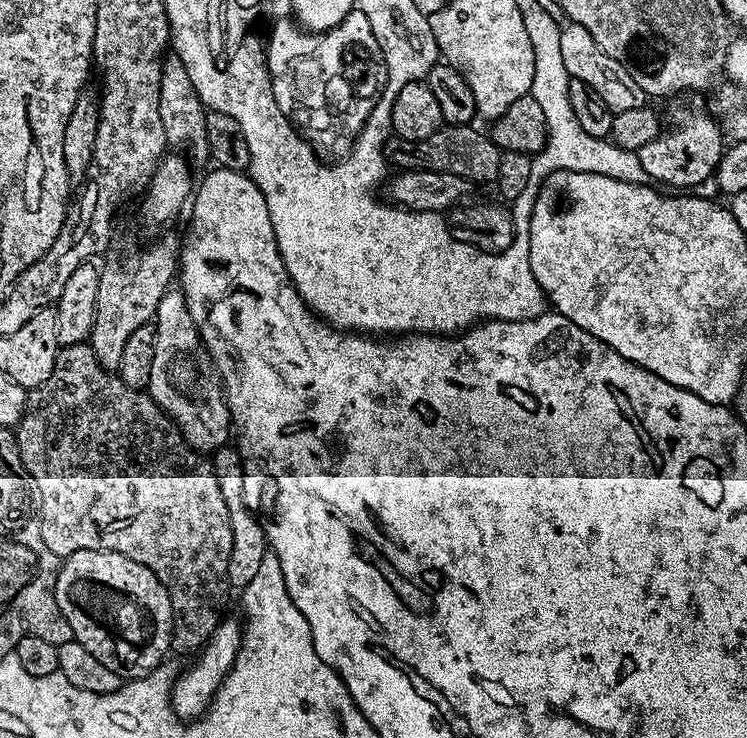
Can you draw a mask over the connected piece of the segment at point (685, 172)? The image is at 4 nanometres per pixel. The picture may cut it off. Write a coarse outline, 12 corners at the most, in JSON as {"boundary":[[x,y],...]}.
{"boundary":[[688,116],[642,146],[649,181],[692,190],[714,175],[726,137]]}

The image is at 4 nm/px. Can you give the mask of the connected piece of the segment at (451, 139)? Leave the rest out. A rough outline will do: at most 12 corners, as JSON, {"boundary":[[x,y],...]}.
{"boundary":[[472,124],[430,138],[393,135],[393,169],[443,170],[473,185],[498,178],[501,148]]}

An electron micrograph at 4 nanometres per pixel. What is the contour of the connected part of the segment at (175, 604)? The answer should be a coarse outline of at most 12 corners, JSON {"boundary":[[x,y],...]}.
{"boundary":[[91,343],[14,435],[58,558],[117,552],[172,603],[171,651],[225,619],[211,463]]}

